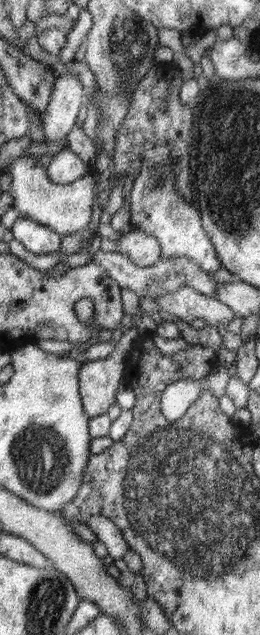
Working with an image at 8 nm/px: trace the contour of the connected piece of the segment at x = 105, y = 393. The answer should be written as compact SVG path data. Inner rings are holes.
M133 327L124 329L119 341L115 343L115 349L107 358L83 363L82 371L79 372L79 389L82 392L82 404L90 418L94 417L93 414L106 414L107 410L111 408L111 404L115 402L119 380L124 378L123 370L125 370L127 356L129 356L129 352L135 352L139 336L139 331Z

